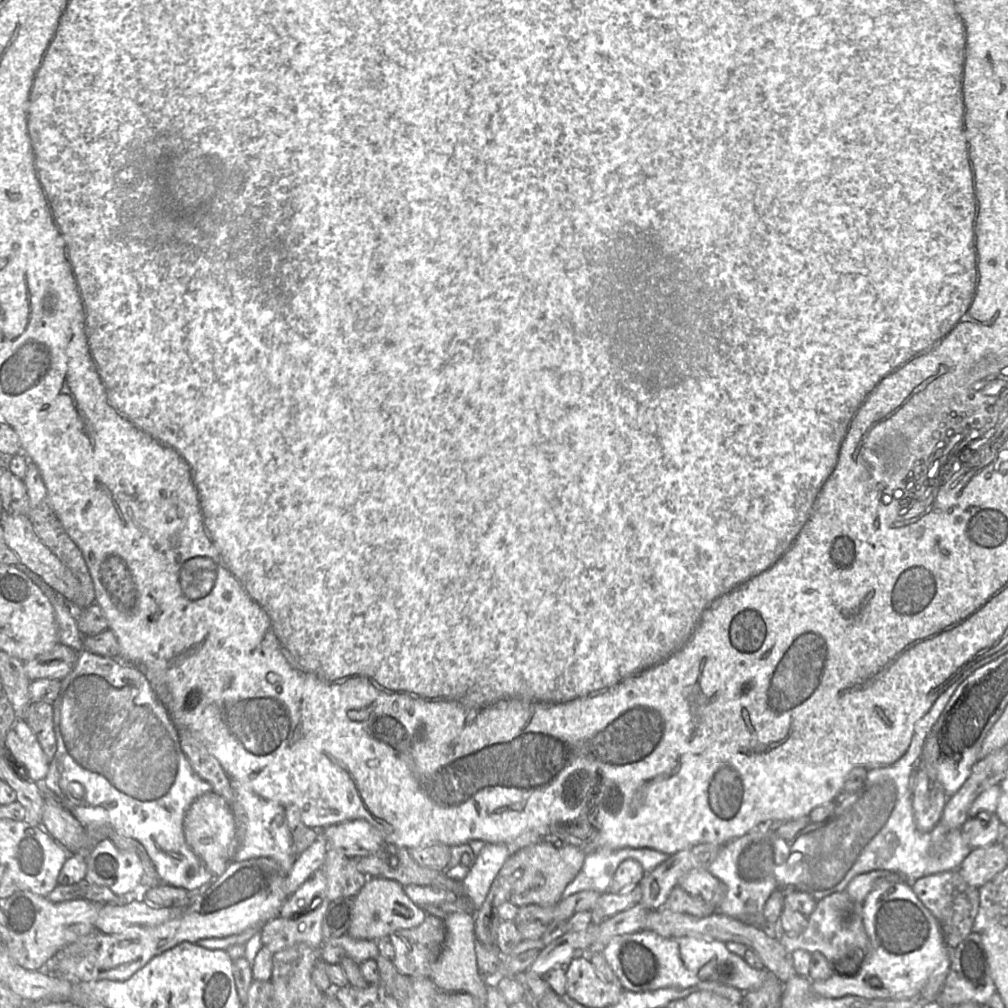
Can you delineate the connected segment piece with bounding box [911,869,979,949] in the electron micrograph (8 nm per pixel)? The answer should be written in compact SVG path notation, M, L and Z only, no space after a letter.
M957 869L927 875L911 884L916 896L938 921L949 949L956 947L973 931L973 924L979 912L979 890L969 885Z

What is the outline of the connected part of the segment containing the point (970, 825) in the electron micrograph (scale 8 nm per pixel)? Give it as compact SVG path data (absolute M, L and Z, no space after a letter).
M982 812L975 817L968 817L960 829L972 849L999 842L1002 836L1002 823L995 813Z

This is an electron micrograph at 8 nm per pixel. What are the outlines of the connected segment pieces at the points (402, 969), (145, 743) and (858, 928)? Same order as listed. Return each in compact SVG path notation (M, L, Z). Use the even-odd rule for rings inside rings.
M430 914L418 927L392 932L389 938L395 948L393 964L397 971L410 978L430 978L445 937L443 920Z
M22 563L16 566L42 590L53 605L59 644L80 651L74 668L61 680L60 692L51 703L57 750L42 781L42 787L57 796L61 805L93 838L93 845L105 839L100 834L100 827L108 824L119 834L142 844L162 883L184 888L188 892L207 883L211 884L214 880L212 873L186 843L183 819L191 803L211 791L212 787L193 771L181 749L178 731L167 708L137 667L126 664L119 658L81 651L84 636L77 627L77 610L74 610L74 606L28 567Z
M845 890L834 892L816 902L815 909L807 917L807 921L807 928L797 936L787 935L780 929L780 933L774 937L790 955L796 950L805 950L809 953L820 952L831 964L833 973L847 975L848 972L853 972L854 974L855 967L860 966L861 963L858 954L861 953L862 957L864 957L870 948L869 937L863 924L862 903L851 898ZM843 958L843 965L840 966L839 964L835 969L837 962ZM848 964L851 964L851 966L843 971L843 968Z

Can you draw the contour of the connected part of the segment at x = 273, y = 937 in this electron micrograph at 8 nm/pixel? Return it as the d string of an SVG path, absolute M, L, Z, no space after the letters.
M322 896L315 908L303 914L290 918L278 916L268 921L260 930L262 946L272 953L301 942L312 948L321 948L323 944L322 920L330 903Z

